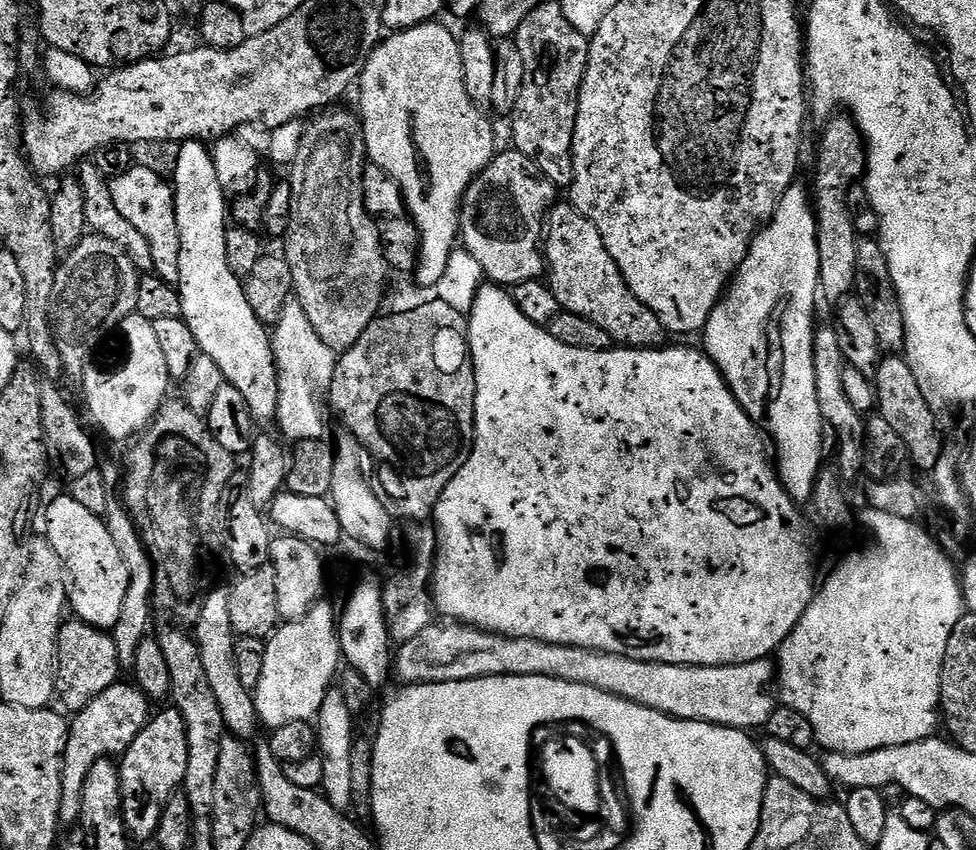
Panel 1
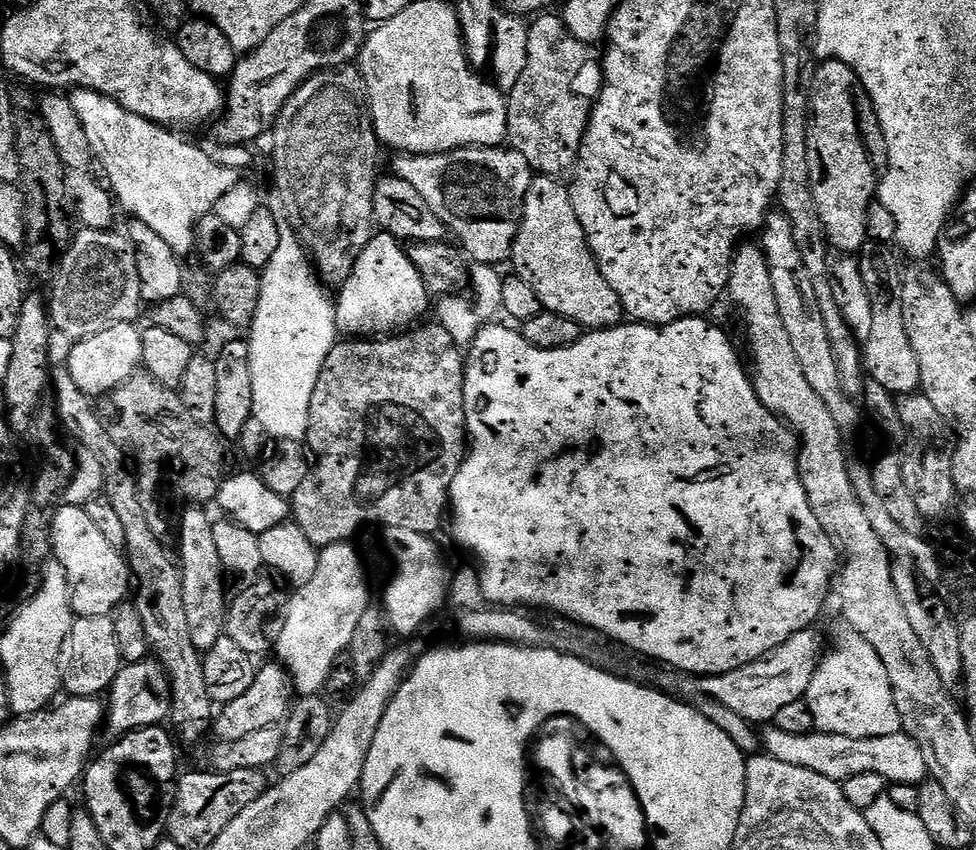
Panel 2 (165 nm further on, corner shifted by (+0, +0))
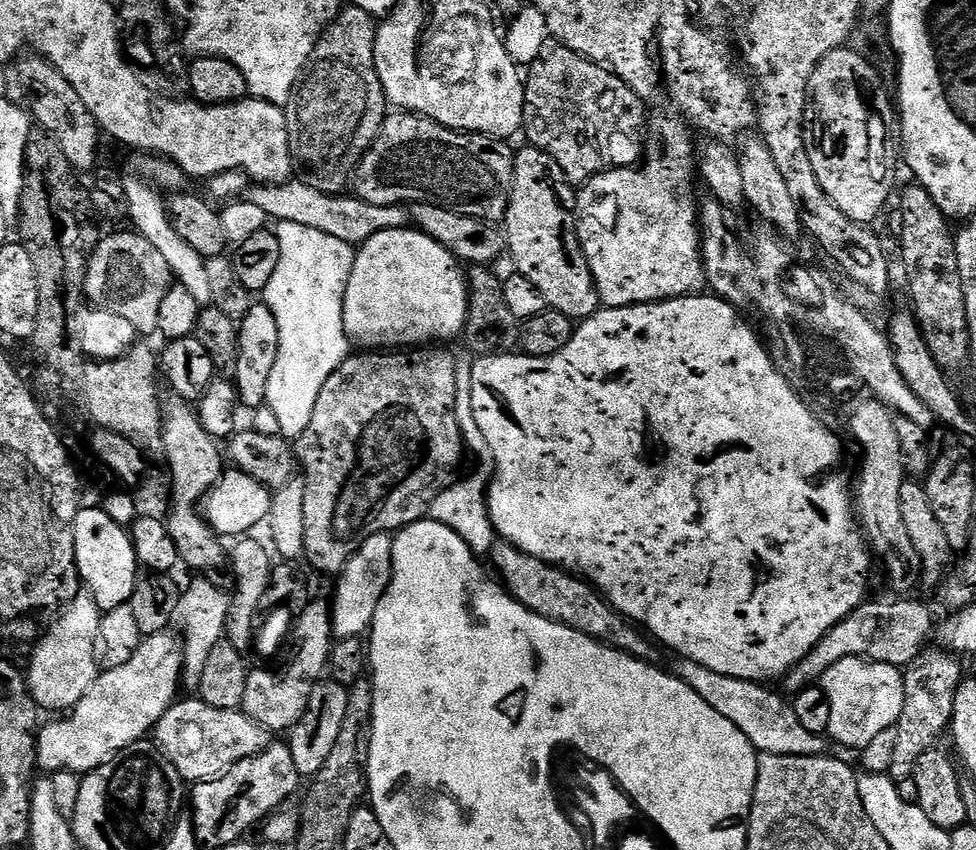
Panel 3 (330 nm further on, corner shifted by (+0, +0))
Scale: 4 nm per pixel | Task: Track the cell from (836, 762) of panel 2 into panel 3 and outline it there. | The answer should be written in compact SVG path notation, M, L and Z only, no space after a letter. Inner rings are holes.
M680 660L676 674L680 679L702 698L702 702L710 702L722 718L728 718L746 734L746 738L756 747L757 753L769 756L818 756L825 751L824 736L815 736L794 714L791 703L783 700L776 692L771 692L771 687L760 682L730 678L726 674L715 674L698 662Z

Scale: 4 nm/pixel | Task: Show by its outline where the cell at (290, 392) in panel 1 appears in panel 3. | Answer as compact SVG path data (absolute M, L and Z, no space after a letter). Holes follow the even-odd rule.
M279 221L274 231L280 257L262 300L278 324L278 352L266 386L266 405L277 418L279 435L300 438L308 428L322 386L350 355L350 341L344 332L344 291L357 249L322 234L322 230L298 226L298 222Z

